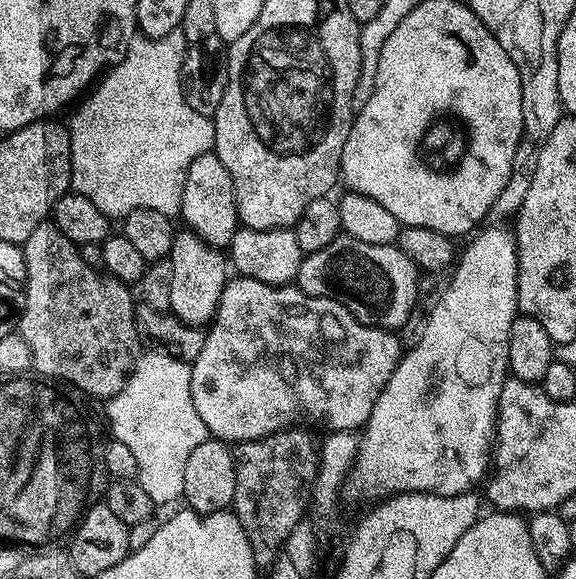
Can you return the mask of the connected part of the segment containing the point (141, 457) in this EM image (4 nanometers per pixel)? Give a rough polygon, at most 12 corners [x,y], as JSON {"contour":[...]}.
{"contour":[[144,351],[106,401],[139,485],[179,500],[209,438],[191,364]]}

